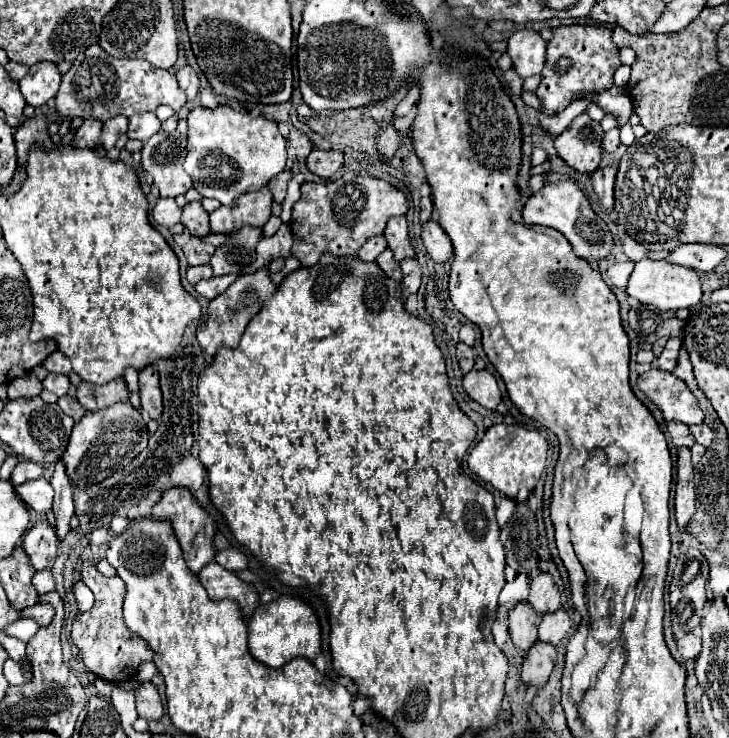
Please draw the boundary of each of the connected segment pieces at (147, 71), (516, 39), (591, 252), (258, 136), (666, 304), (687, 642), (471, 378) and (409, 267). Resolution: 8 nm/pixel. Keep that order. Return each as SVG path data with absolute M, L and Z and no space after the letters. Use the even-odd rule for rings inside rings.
M91 45L73 61L73 67L63 75L55 101L57 111L63 117L107 121L115 115L131 117L135 113L155 111L159 105L169 105L179 111L187 103L187 95L179 89L173 73L153 69L151 63L143 59L115 59L103 53L99 45Z
M527 27L515 31L509 37L507 53L511 55L513 67L523 79L541 73L545 65L545 45L547 41L541 37L541 33Z
M547 183L539 193L527 199L523 209L523 221L527 225L545 225L561 231L567 237L567 241L573 245L575 255L589 261L591 267L597 267L597 263L609 257L615 247L609 225L595 215L587 197L575 183Z
M229 105L215 109L195 107L187 115L187 157L183 169L191 175L193 187L203 197L213 197L221 205L233 205L231 201L247 191L257 191L269 179L285 169L287 141L279 133L275 121L263 117L251 117L245 111L235 111Z
M641 259L635 263L635 269L627 283L627 295L637 299L639 303L653 305L661 311L677 311L681 307L695 307L699 305L703 291L699 283L699 273L691 267L673 265L669 261L653 261L653 259Z
M687 633L677 641L677 649L683 659L695 659L701 653L701 639L693 633Z
M473 369L471 373L465 375L463 387L473 401L487 409L497 409L497 405L501 403L501 391L497 387L495 377L489 371Z
M405 259L401 263L401 271L403 271L403 295L411 295L411 293L417 293L419 285L421 285L421 267L417 263L417 259Z

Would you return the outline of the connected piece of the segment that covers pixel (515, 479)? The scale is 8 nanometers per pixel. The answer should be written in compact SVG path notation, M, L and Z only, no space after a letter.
M497 423L489 427L483 439L473 447L473 451L467 457L469 469L485 483L493 485L497 491L507 495L509 499L515 499L521 487L533 491L535 483L539 481L545 469L545 461L547 461L547 441L541 437L541 433L507 423Z

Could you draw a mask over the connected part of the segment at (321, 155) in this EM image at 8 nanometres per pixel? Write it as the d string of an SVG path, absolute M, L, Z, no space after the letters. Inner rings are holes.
M313 149L307 157L307 169L323 179L331 179L341 165L343 165L343 153L335 149L331 151Z

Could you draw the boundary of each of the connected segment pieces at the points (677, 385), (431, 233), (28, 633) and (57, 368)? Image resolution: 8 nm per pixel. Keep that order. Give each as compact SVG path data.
M653 367L639 375L637 385L663 411L665 421L677 421L685 425L703 423L703 411L695 395L689 391L687 383L673 373Z
M429 221L429 223L423 225L421 239L423 239L423 245L425 245L429 257L435 263L447 263L451 259L453 245L451 245L447 233L439 227L437 221Z
M21 618L9 625L5 633L27 643L39 630L39 625L31 618Z
M51 353L51 357L47 357L47 361L43 361L45 369L51 371L51 373L69 373L71 371L71 361L67 361L67 355L65 353Z

